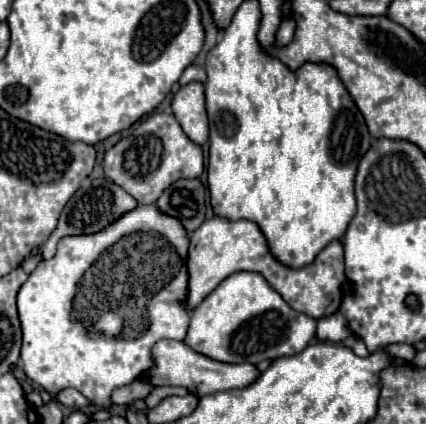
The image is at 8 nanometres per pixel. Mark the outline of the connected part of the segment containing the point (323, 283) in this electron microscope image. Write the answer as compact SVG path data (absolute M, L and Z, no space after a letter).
M212 216L194 234L190 234L190 254L188 254L188 308L196 308L224 278L234 272L258 272L262 274L280 296L298 312L312 318L324 318L338 312L342 304L342 282L344 282L344 250L340 240L332 240L312 264L302 268L290 268L270 254L266 236L252 220L226 220Z

